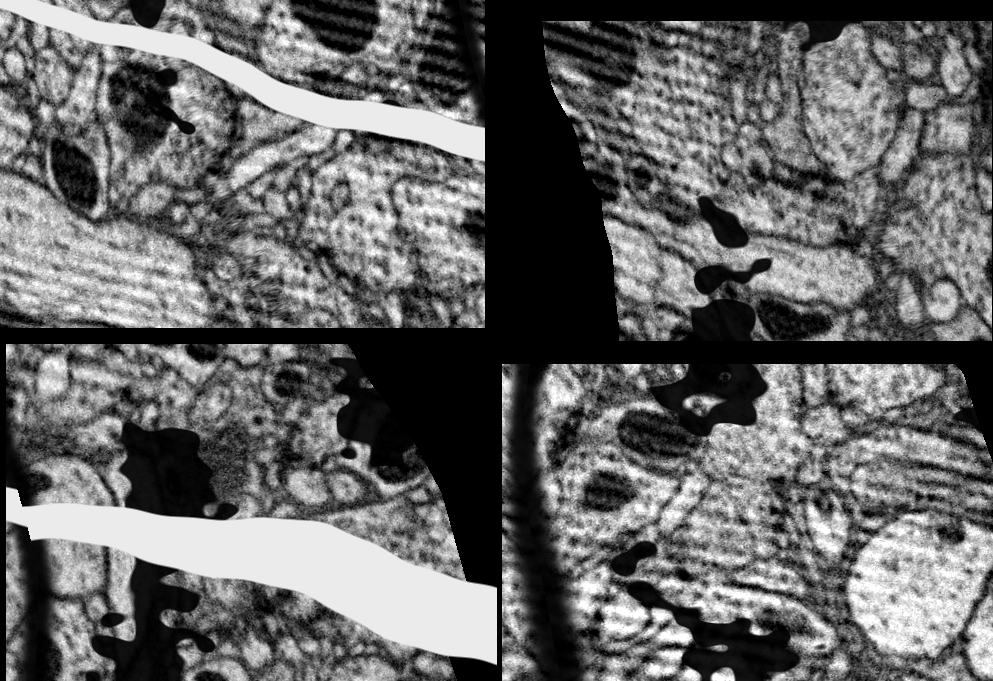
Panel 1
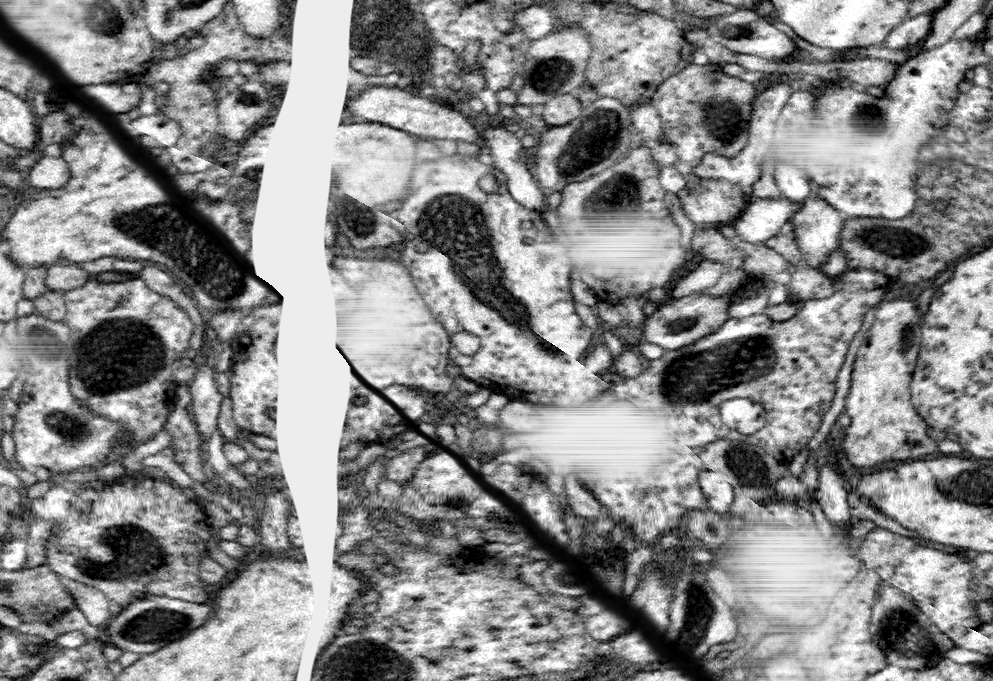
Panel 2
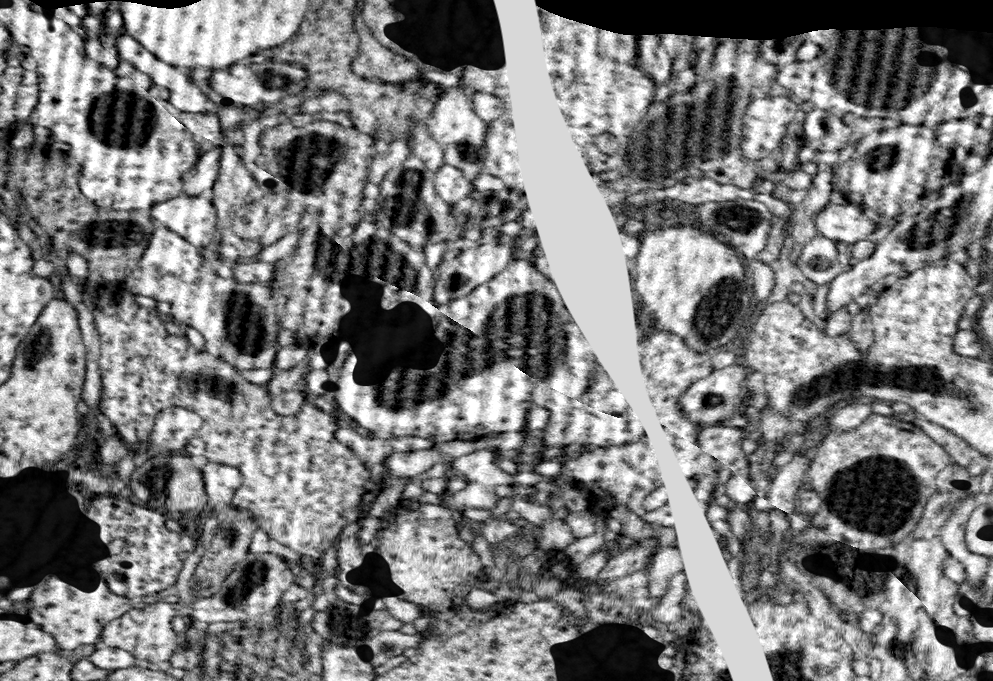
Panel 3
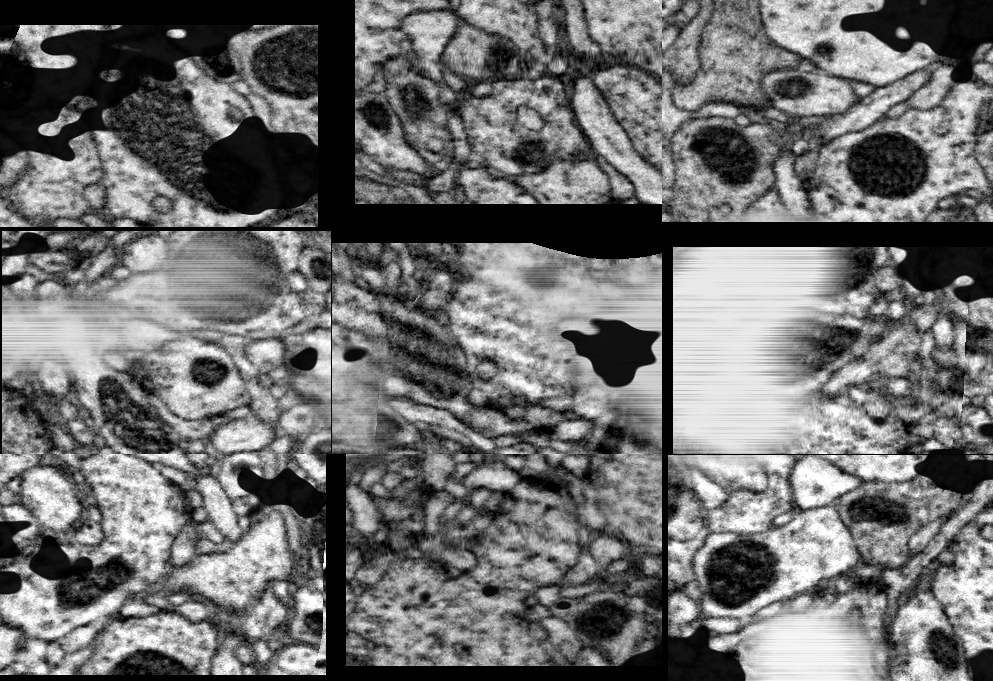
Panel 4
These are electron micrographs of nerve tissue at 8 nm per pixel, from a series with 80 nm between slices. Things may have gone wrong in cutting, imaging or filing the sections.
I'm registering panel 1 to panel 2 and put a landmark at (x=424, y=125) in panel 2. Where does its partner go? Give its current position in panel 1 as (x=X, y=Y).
(x=116, y=596)

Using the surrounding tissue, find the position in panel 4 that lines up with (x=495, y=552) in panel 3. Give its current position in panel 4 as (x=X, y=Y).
(x=463, y=521)

